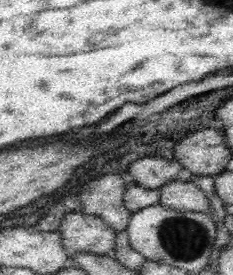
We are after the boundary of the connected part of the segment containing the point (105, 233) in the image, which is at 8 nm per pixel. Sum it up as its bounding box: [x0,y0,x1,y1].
[60,214,118,257]

